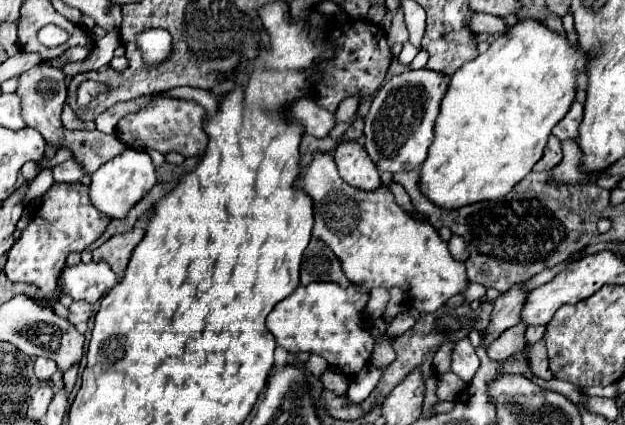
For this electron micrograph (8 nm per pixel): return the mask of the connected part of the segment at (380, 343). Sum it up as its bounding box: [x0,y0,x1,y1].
[372,335,396,367]

